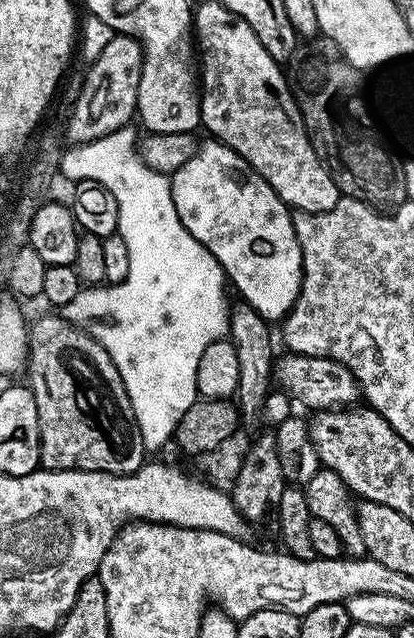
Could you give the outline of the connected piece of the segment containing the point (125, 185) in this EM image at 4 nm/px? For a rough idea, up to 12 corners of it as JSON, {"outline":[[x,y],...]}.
{"outline":[[130,127],[67,148],[108,187],[128,279],[61,306],[108,351],[147,454],[229,334],[226,272]]}

